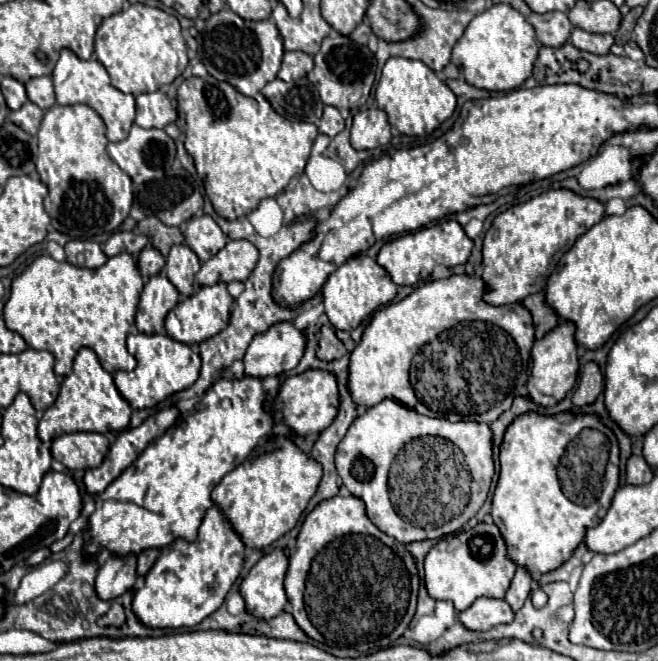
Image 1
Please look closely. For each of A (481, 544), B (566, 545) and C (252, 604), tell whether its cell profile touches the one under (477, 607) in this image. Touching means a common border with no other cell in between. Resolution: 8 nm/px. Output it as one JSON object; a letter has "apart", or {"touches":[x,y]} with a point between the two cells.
{"A":{"touches":[478,599]},"B":"apart","C":"apart"}

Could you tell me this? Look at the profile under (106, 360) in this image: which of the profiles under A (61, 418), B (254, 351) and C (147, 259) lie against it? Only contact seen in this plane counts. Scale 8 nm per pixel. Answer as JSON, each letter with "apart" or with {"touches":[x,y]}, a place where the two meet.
{"A":{"touches":[97,358]},"B":"apart","C":{"touches":[139,270]}}

